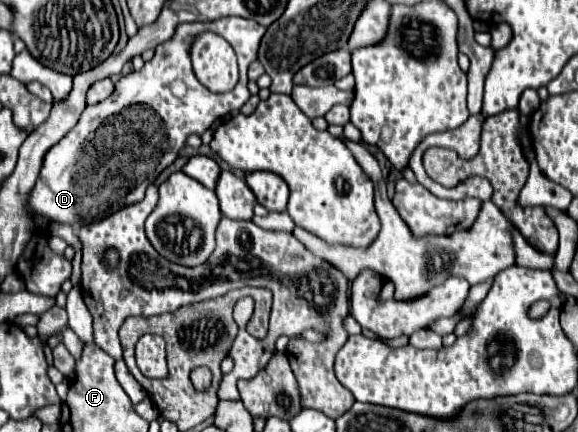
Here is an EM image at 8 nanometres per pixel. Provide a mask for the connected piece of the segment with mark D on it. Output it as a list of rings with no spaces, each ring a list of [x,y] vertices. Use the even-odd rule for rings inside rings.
[[[235,16],[217,22],[179,24],[175,36],[155,48],[153,60],[145,62],[139,72],[123,76],[105,102],[87,106],[77,126],[47,152],[37,184],[29,196],[31,214],[41,214],[53,222],[65,222],[79,228],[109,216],[109,200],[111,214],[123,206],[141,202],[147,186],[155,182],[161,170],[173,164],[191,132],[203,134],[217,118],[239,110],[249,100],[247,68],[257,60],[257,48],[263,34],[265,26]],[[205,30],[223,36],[237,54],[239,82],[231,92],[213,94],[193,74],[189,42]],[[173,80],[183,80],[183,96],[173,94]]]

